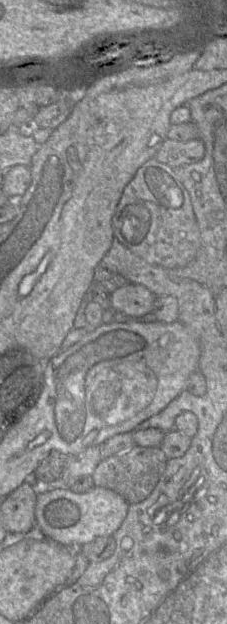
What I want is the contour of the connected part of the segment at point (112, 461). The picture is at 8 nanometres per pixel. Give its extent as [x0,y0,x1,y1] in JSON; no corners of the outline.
[92,447,167,504]

